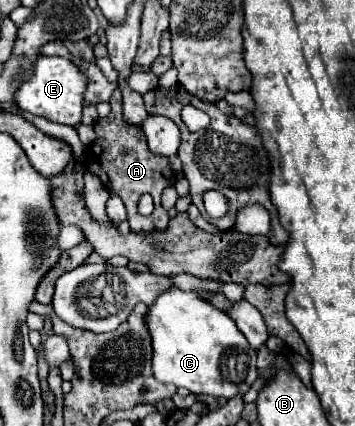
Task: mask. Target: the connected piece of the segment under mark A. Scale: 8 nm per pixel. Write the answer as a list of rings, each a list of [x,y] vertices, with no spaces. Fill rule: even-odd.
[[[117,89],[113,91],[109,103],[113,107],[109,117],[97,119],[97,123],[93,125],[99,141],[97,141],[95,149],[91,149],[89,155],[87,155],[87,171],[93,173],[95,177],[99,177],[101,183],[109,189],[109,193],[115,193],[123,199],[123,203],[127,207],[131,231],[137,231],[137,233],[141,233],[141,231],[149,233],[153,229],[163,231],[167,227],[169,213],[161,205],[161,191],[175,183],[175,175],[169,167],[167,157],[153,157],[153,153],[147,149],[147,141],[143,141],[141,127],[123,125],[121,97],[119,97]],[[143,193],[149,193],[155,201],[155,211],[149,217],[143,217],[137,211],[137,205],[139,205],[139,199],[141,199]]]

